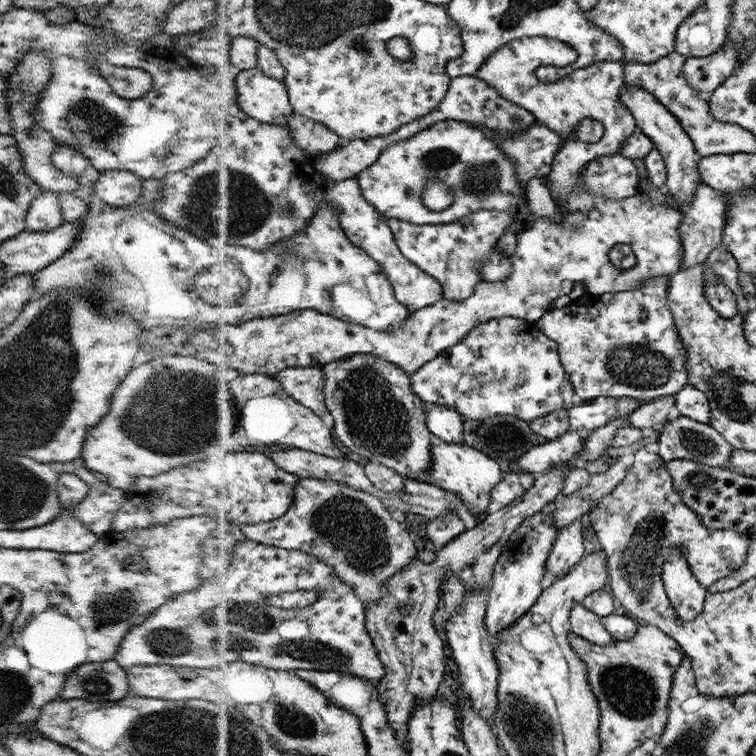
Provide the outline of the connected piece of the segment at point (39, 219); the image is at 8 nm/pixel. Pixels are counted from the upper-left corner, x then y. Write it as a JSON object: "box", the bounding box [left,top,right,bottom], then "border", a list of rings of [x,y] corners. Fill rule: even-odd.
{"box":[25,189,62,232],"border":[[[43,189],[30,205],[25,218],[25,228],[32,229],[33,232],[49,232],[62,224],[62,205],[58,201],[59,193],[54,193],[48,189]]]}

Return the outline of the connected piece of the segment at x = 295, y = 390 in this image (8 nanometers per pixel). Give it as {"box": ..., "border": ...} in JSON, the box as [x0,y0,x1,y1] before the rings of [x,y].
{"box":[277,367,330,417],"border":[[[293,367],[277,375],[277,380],[292,395],[321,417],[330,413],[326,400],[325,373],[320,367]]]}

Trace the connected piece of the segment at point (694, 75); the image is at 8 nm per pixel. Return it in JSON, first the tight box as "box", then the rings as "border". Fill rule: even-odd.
{"box":[684,36,737,95],"border":[[[729,36],[718,52],[702,58],[687,58],[684,74],[690,86],[702,95],[709,95],[728,78],[736,68],[737,50]]]}

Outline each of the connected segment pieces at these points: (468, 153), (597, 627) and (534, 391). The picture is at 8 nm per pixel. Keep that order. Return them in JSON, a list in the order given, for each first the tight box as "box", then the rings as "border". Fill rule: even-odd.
[{"box":[358,120,532,256],"border":[[[444,120],[434,126],[402,140],[384,150],[378,162],[366,168],[358,177],[364,195],[378,211],[387,218],[398,217],[414,224],[450,224],[465,220],[478,210],[500,210],[512,216],[512,225],[508,225],[505,234],[499,238],[496,250],[506,256],[517,251],[519,236],[532,226],[532,213],[526,199],[526,188],[520,185],[516,177],[514,163],[506,157],[496,141],[486,136],[480,126],[468,126],[461,120]],[[456,138],[456,152],[440,152],[442,146],[448,146]],[[430,180],[446,182],[456,200],[446,211],[430,209],[424,201],[424,192]]]},{"box":[569,603,614,645],"border":[[[582,603],[577,604],[570,611],[569,621],[573,633],[592,641],[594,644],[606,645],[614,641],[612,634],[604,628],[601,616],[586,609]]]},{"box":[413,317,576,422],"border":[[[500,317],[479,324],[456,346],[447,348],[436,360],[425,364],[413,375],[414,391],[426,402],[448,405],[470,420],[494,415],[514,415],[528,422],[549,412],[572,407],[576,390],[564,370],[557,341],[543,333],[534,321],[518,317]]]}]

